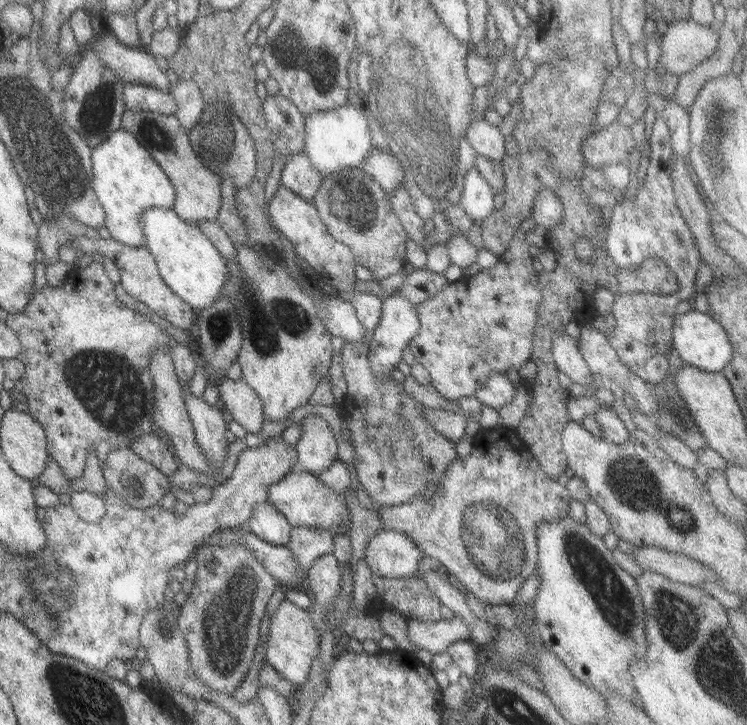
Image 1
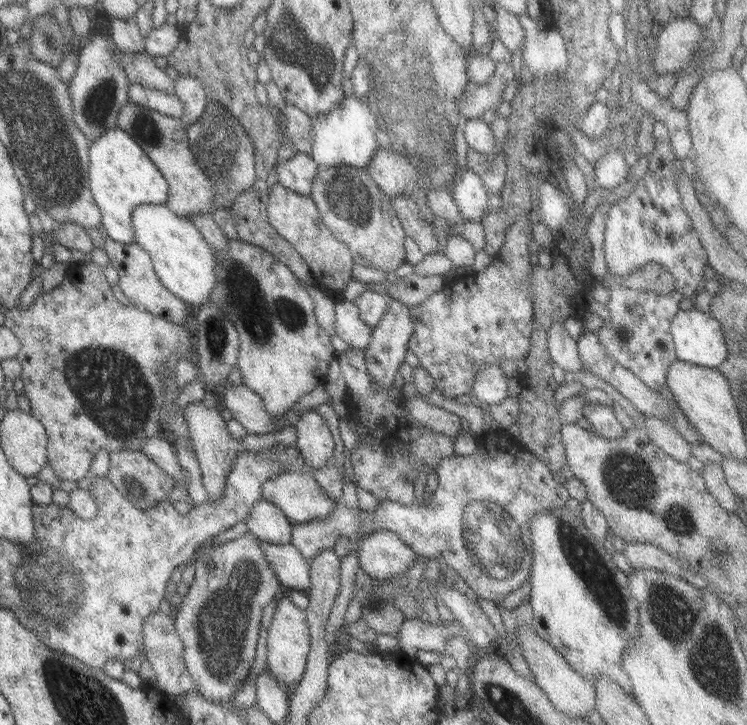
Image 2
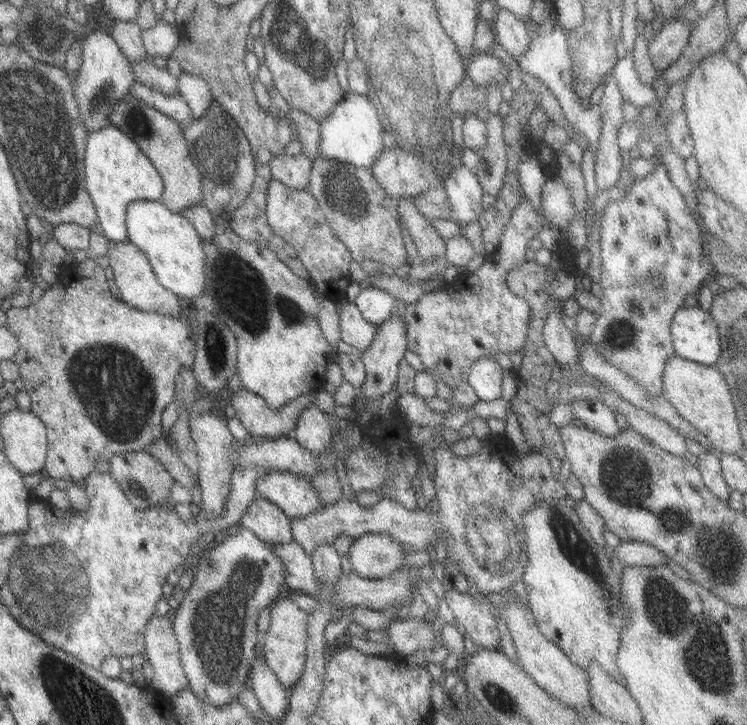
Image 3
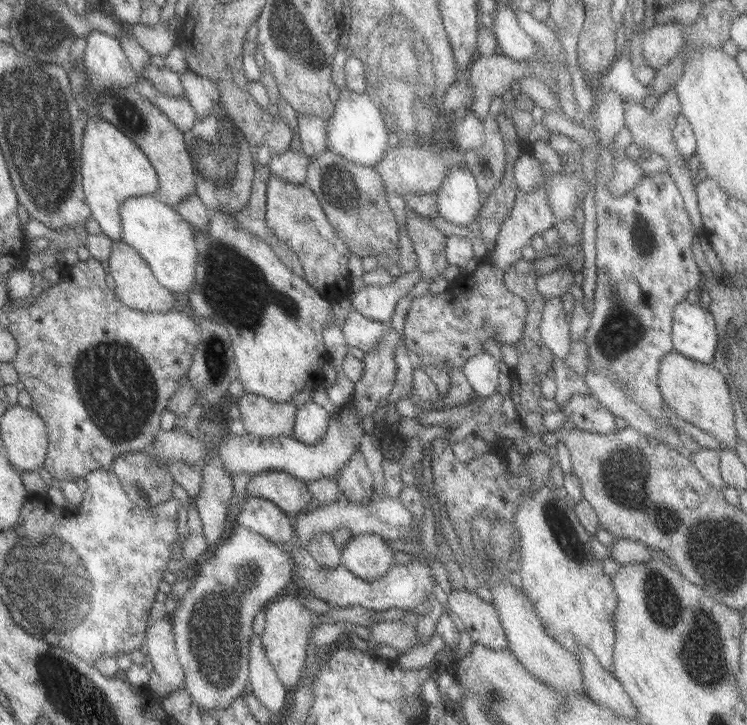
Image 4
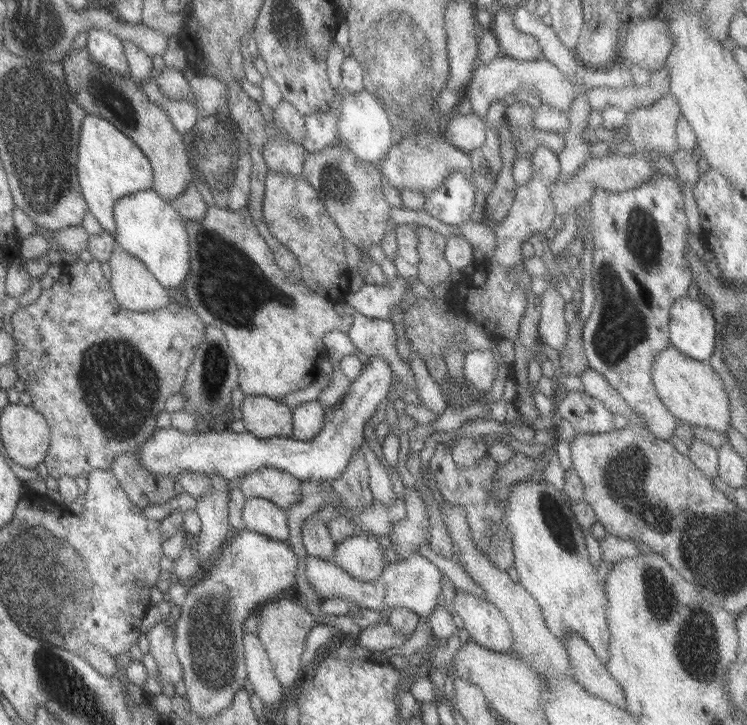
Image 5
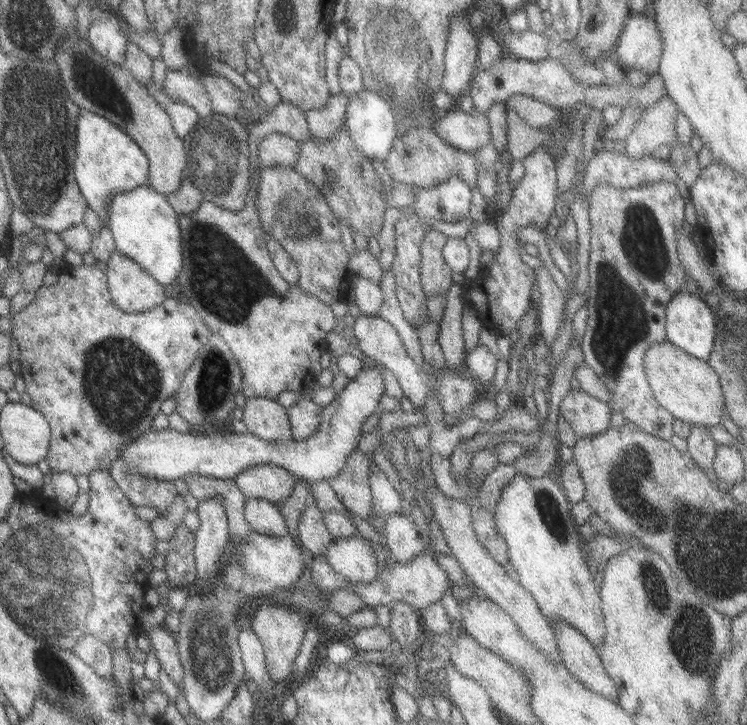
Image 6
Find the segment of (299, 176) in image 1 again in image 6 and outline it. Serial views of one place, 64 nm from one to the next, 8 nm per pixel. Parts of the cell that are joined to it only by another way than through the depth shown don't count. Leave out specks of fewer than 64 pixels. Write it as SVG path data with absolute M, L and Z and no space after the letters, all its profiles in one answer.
M269 134L257 144L257 152L259 152L259 164L263 168L265 166L287 166L295 170L295 162L299 158L297 156L299 144L289 136Z

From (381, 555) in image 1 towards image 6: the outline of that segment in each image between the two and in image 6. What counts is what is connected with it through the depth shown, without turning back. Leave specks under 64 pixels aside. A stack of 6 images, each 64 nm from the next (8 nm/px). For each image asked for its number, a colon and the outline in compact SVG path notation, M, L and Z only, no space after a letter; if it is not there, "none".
2: M391 532L367 534L357 546L359 568L371 576L373 582L405 576L417 558L417 554Z
3: M363 534L353 540L353 544L345 556L349 558L353 574L367 578L367 580L381 580L381 578L391 576L393 572L403 568L401 562L403 562L405 554L399 548L399 542L395 542L389 534Z
4: M355 536L341 550L341 566L345 566L357 578L373 582L385 576L391 566L395 566L393 550L381 536Z
5: M353 534L339 542L331 562L361 582L373 582L385 570L383 550L377 544L377 538L363 534Z
6: M361 536L333 540L327 546L325 560L345 582L351 584L369 584L377 578L377 560L371 548L371 542Z

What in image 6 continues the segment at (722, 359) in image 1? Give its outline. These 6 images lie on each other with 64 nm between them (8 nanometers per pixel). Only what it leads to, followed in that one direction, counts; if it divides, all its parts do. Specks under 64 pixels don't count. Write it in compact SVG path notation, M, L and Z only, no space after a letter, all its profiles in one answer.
M681 290L679 294L673 296L673 300L665 308L665 338L671 346L677 350L685 352L687 356L693 356L699 362L707 362L713 350L715 342L715 324L713 320L713 310L705 306L703 300L697 298L697 294L689 294Z

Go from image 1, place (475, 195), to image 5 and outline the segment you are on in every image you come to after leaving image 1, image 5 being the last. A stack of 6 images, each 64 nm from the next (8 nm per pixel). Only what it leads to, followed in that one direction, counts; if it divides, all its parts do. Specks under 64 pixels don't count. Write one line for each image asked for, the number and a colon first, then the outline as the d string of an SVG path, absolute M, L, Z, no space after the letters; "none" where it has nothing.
2: M465 170L459 178L455 176L449 194L453 196L453 204L459 208L465 222L481 222L481 216L489 212L491 196L487 194L483 180L471 170Z
3: M463 164L457 166L443 182L447 200L451 206L451 220L459 226L477 222L483 212L483 190L475 172L469 172Z
4: M449 168L437 194L437 218L455 226L469 226L481 210L479 186L471 168Z
5: M455 172L445 178L443 186L423 194L425 196L423 212L431 214L443 224L461 226L471 220L469 216L473 212L475 188L477 186L473 180L469 180L465 174Z

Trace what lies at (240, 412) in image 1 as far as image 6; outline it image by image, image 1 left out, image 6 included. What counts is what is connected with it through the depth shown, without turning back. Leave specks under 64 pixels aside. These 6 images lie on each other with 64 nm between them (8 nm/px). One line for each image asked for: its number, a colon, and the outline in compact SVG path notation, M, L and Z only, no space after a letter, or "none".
2: M225 384L225 390L221 392L221 402L231 412L231 418L247 430L247 434L273 434L273 424L281 420L269 418L265 414L261 398L243 384Z
3: M241 388L229 396L229 406L235 410L235 418L241 422L241 426L247 430L247 436L279 438L295 428L297 416L305 408L315 406L315 394L317 390L311 390L309 394L303 394L273 412L265 406L263 398L257 398L257 394Z
4: M241 394L237 398L239 420L245 434L255 438L289 438L293 434L295 404L271 404L255 394Z
5: M245 396L239 406L239 412L245 432L261 440L289 438L293 434L291 408L287 408L287 402L273 402L269 398Z
6: M249 398L243 404L243 424L247 434L253 434L263 442L291 440L287 408L279 406L279 402L267 398Z

